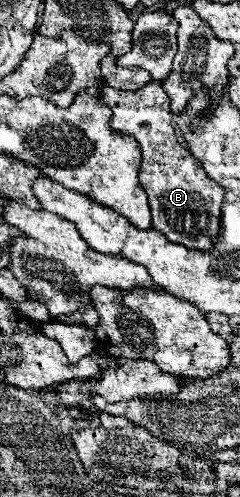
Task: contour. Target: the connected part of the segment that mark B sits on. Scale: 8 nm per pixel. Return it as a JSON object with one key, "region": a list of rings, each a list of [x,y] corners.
{"region":[[[151,80],[135,92],[115,90],[103,84],[99,98],[113,112],[111,128],[133,136],[141,146],[143,160],[139,168],[139,182],[149,196],[153,228],[163,232],[167,240],[183,244],[191,250],[209,250],[219,234],[223,190],[205,174],[201,162],[179,144],[173,130],[169,96],[163,92],[161,84]]]}

